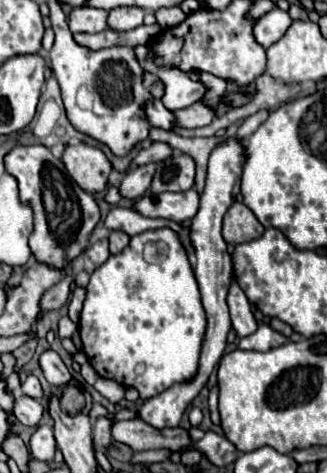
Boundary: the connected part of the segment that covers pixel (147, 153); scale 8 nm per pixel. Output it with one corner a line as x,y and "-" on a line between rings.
155,141
155,143
149,145
149,149
143,149
143,151
133,159
131,169
133,169
133,167
139,167
139,165
147,165
147,163
159,163
159,161
171,157
171,155
173,155
171,145
167,145
167,143
157,143
157,141

